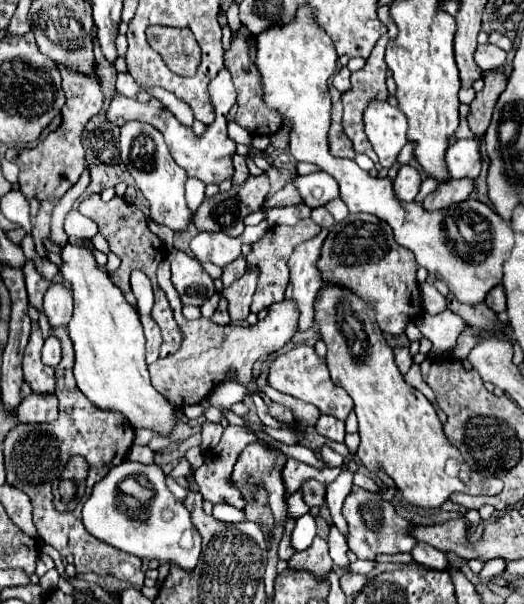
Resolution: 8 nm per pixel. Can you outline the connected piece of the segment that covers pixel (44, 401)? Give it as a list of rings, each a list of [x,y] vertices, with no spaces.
[[[31,393],[17,409],[19,423],[51,423],[58,418],[58,400],[55,394]]]

